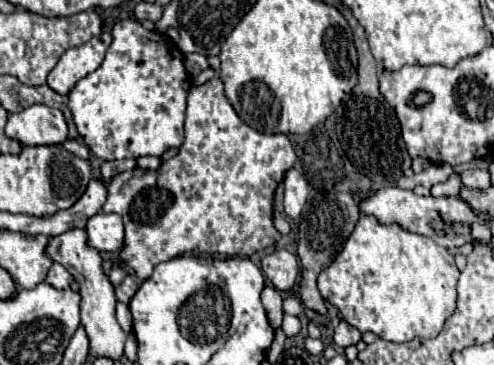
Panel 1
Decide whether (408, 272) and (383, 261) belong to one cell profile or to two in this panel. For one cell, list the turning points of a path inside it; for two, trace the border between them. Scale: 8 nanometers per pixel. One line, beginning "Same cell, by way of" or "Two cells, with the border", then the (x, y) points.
Same cell, by way of (393, 274)

